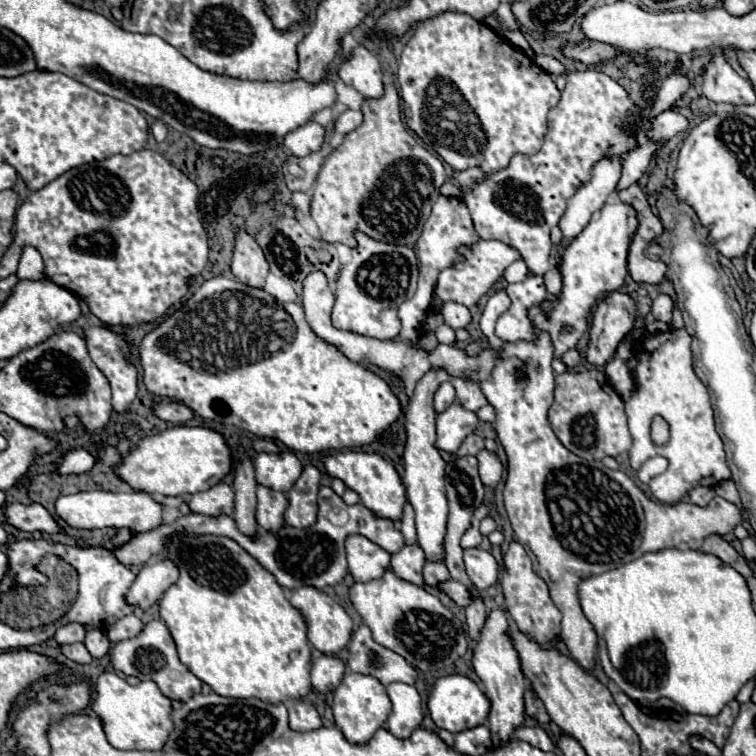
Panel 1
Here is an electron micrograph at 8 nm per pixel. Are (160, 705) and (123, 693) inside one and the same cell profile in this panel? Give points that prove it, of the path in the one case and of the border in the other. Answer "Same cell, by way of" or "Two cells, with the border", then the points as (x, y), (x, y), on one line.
Same cell, by way of (142, 698)

